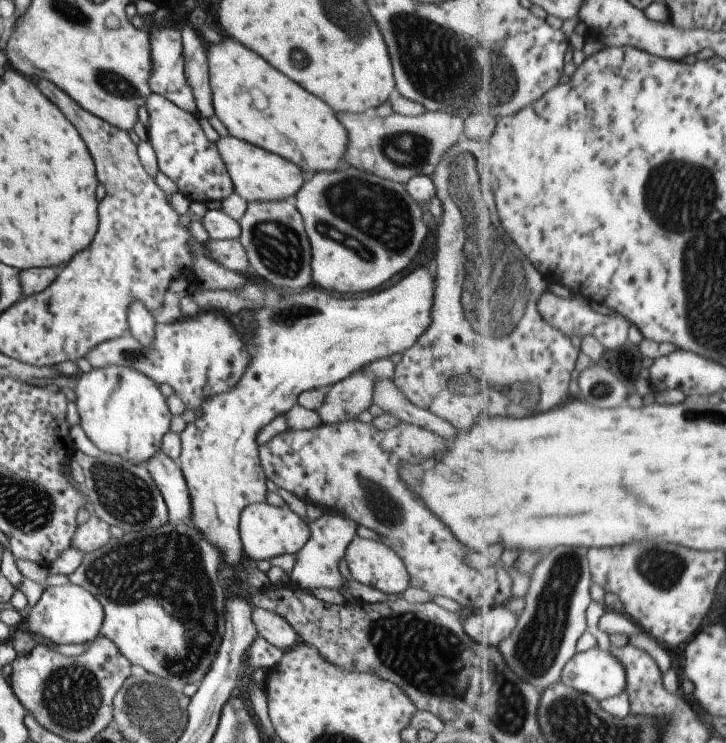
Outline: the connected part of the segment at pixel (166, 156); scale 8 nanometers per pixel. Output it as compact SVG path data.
M150 93L146 100L150 126L148 141L156 153L158 168L178 187L190 202L207 203L222 201L234 192L232 178L220 156L218 146L208 140L200 127L199 118L178 108L161 94Z

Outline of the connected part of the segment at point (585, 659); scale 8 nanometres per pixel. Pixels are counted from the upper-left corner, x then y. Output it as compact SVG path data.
M594 647L576 654L566 666L562 682L603 701L626 692L629 673L612 651Z

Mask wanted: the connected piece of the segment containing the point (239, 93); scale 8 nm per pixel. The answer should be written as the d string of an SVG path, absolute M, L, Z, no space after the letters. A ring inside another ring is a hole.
M222 34L220 43L208 44L206 58L215 115L230 135L292 161L302 172L334 172L338 168L348 146L348 132L329 104L300 88L262 56L230 36Z

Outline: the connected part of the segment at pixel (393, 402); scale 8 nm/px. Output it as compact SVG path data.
M390 379L374 380L373 403L396 419L420 426L446 440L453 440L458 432L446 420L411 404Z

